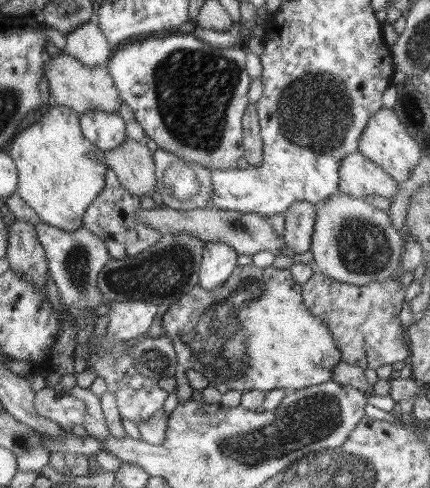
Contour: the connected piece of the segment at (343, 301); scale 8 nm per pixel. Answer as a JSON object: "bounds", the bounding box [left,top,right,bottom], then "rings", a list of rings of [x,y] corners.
{"bounds":[302,270,410,370],"rings":[[[315,270],[311,279],[302,286],[302,299],[310,313],[327,325],[341,361],[364,370],[375,370],[385,364],[408,362],[410,347],[404,339],[398,316],[405,291],[406,287],[401,287],[398,276],[357,286],[331,280]]]}

